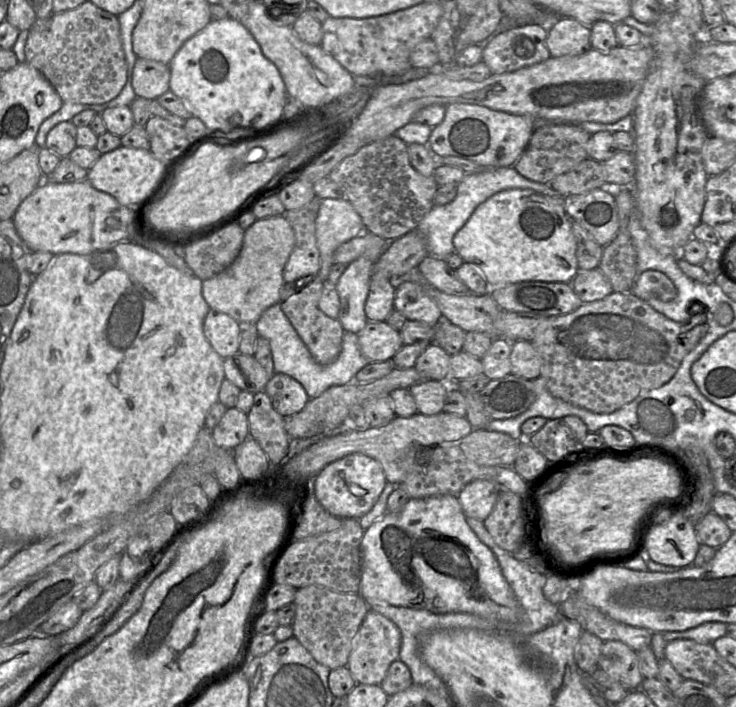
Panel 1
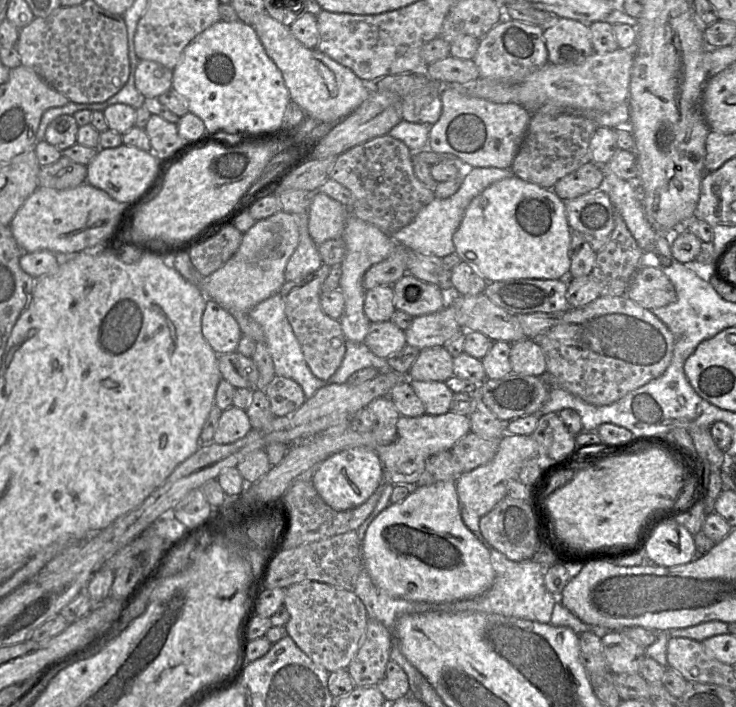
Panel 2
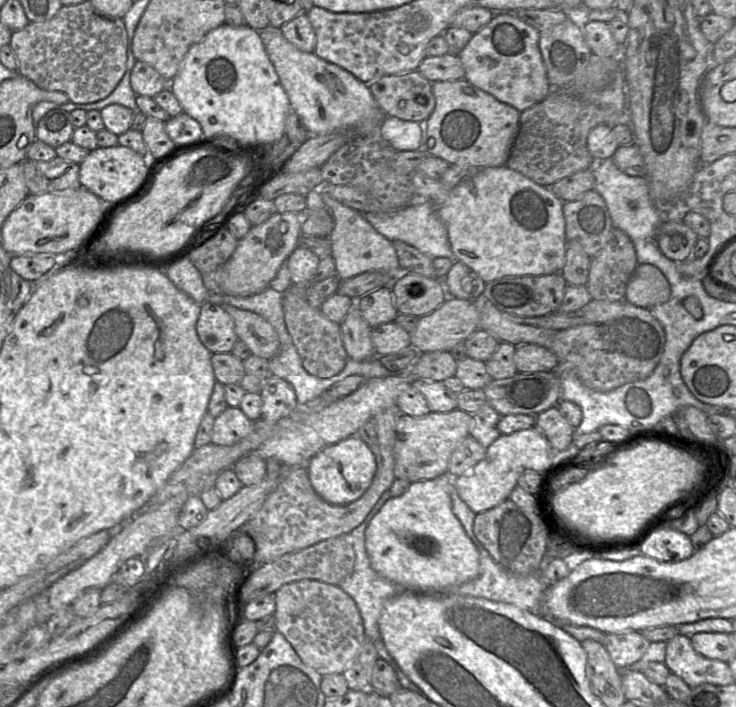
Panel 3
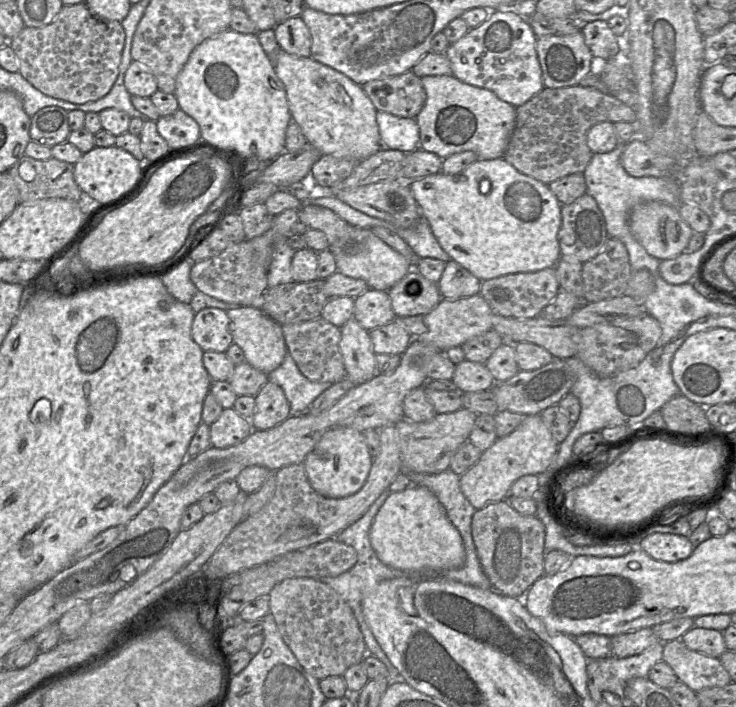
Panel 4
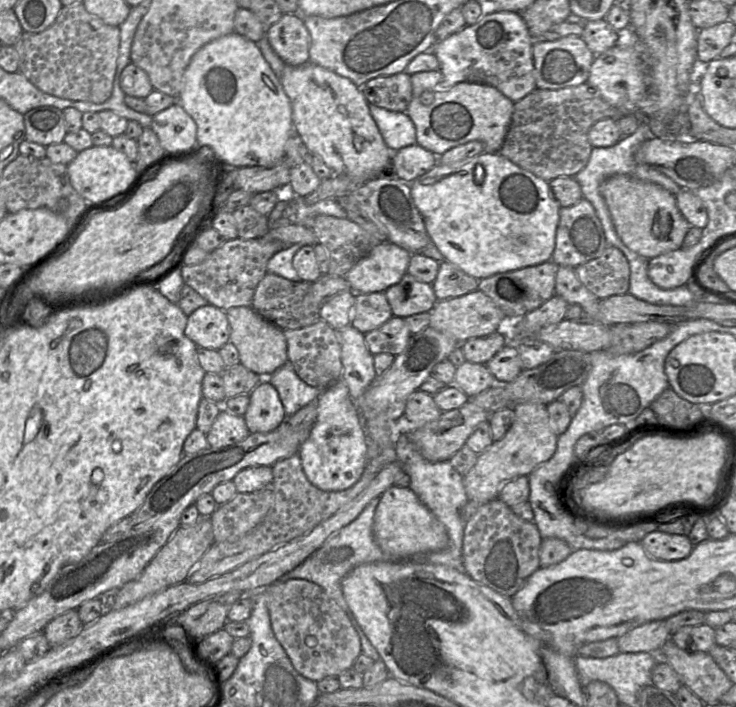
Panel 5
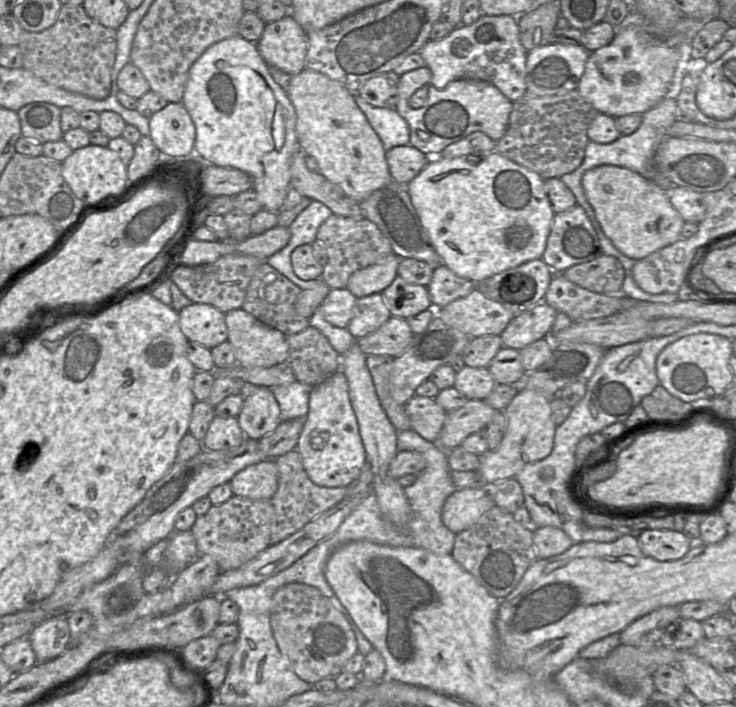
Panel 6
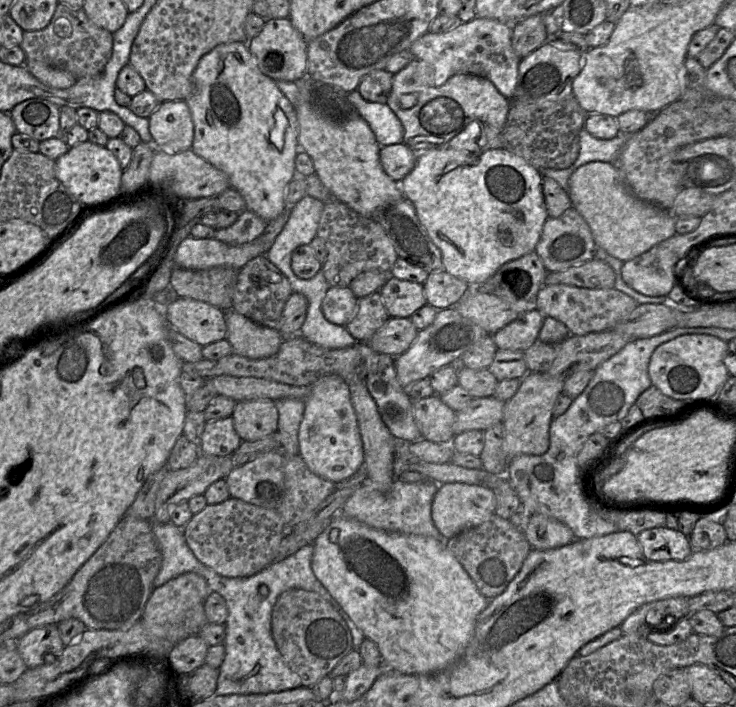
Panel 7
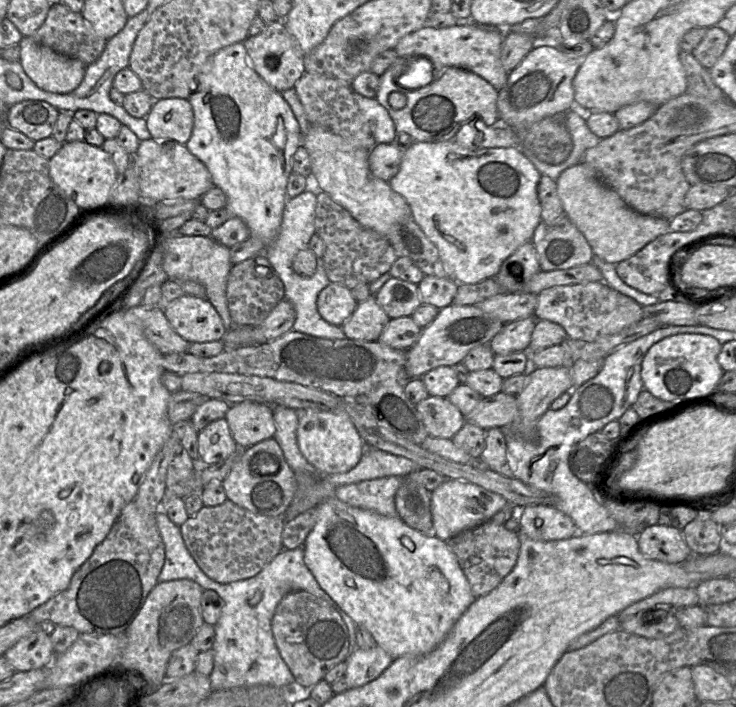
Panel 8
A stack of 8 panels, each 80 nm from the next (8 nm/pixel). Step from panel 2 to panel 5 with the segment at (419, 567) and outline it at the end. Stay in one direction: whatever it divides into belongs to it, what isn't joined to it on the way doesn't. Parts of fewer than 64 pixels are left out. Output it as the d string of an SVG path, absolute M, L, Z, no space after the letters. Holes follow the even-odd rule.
M393 485L380 495L374 515L373 534L383 553L396 560L407 560L415 555L439 551L448 546L446 527L409 487Z

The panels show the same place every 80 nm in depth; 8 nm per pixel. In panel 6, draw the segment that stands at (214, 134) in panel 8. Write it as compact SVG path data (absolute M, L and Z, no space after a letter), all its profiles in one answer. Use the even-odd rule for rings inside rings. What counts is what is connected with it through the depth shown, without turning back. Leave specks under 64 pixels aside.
M237 35L207 48L189 70L181 103L188 111L196 129L192 157L207 164L247 173L253 181L252 190L257 193L263 205L262 210L281 211L290 188L292 158L300 150L296 133L297 116L287 93L273 79L256 43Z

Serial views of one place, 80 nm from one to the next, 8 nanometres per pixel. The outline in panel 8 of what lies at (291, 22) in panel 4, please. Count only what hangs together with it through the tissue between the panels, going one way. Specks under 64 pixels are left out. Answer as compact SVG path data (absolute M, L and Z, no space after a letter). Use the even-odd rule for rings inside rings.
M282 19L267 24L259 35L249 36L243 44L253 69L278 92L293 88L306 71L305 54Z

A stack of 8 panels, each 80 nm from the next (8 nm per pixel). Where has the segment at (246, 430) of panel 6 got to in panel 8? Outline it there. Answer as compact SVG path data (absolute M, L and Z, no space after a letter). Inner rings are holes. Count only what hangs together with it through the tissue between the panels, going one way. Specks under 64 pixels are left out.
M254 401L232 404L225 415L233 439L240 448L246 448L266 439L273 438L276 432L273 406Z

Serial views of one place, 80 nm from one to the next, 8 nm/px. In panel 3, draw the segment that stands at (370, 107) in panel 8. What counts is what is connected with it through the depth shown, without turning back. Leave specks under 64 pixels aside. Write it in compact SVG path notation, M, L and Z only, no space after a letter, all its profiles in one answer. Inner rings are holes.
M387 115L380 126L379 136L396 151L415 151L421 147L422 128L419 122Z

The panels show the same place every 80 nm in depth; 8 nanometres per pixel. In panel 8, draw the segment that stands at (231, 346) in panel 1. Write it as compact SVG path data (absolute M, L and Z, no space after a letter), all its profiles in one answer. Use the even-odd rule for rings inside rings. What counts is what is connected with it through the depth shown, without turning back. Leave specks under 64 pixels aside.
M182 295L163 310L171 327L189 343L222 340L227 332L219 313L206 298Z

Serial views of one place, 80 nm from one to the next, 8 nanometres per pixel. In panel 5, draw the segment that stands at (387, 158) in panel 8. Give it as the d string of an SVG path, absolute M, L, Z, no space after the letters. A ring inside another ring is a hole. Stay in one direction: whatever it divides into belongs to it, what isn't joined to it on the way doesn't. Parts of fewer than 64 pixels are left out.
M418 144L392 153L390 172L406 183L412 183L438 163L435 155Z

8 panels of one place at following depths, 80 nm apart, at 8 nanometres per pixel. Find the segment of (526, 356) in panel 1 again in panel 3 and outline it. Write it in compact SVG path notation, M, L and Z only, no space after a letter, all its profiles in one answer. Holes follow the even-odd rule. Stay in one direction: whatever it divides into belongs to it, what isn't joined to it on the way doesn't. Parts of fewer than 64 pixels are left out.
M526 343L516 346L514 363L518 372L534 373L554 370L558 365L558 360L551 350Z

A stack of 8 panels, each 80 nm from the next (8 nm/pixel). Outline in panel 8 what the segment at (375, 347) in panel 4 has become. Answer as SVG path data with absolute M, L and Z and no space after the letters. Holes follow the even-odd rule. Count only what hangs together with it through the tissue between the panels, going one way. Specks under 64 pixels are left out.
M411 316L390 319L378 342L394 349L407 350L417 341L422 329Z

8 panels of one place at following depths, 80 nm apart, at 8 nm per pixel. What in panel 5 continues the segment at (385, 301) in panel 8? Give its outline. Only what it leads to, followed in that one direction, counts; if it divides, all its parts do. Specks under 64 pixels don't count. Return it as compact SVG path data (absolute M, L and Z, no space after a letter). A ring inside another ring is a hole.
M408 273L384 293L395 317L406 318L423 312L430 313L438 301L432 284L419 282Z

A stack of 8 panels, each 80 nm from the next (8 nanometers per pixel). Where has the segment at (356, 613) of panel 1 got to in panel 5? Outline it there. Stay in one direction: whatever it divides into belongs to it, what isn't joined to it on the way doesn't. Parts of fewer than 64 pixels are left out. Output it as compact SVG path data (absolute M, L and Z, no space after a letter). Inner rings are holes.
M303 579L277 581L266 588L266 603L275 637L293 667L318 682L352 668L361 652L359 636L347 614L317 584Z

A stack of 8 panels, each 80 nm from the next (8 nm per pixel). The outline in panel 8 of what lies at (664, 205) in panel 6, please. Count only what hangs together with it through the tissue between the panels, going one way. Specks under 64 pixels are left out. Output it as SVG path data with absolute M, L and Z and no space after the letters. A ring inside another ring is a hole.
M586 163L565 169L556 180L556 185L564 215L584 235L593 255L605 262L617 264L626 260L649 242L670 232L670 220L644 215L630 208Z

